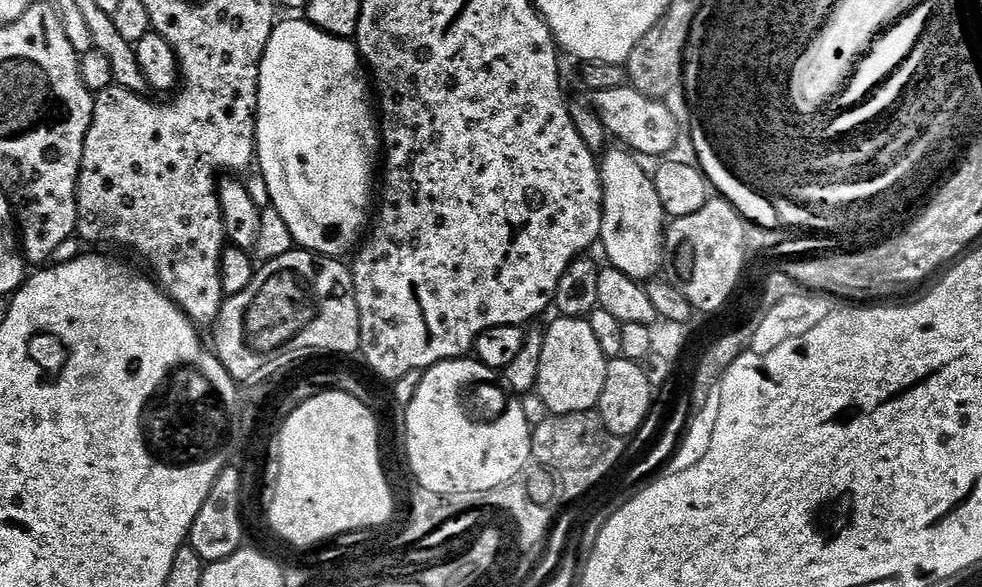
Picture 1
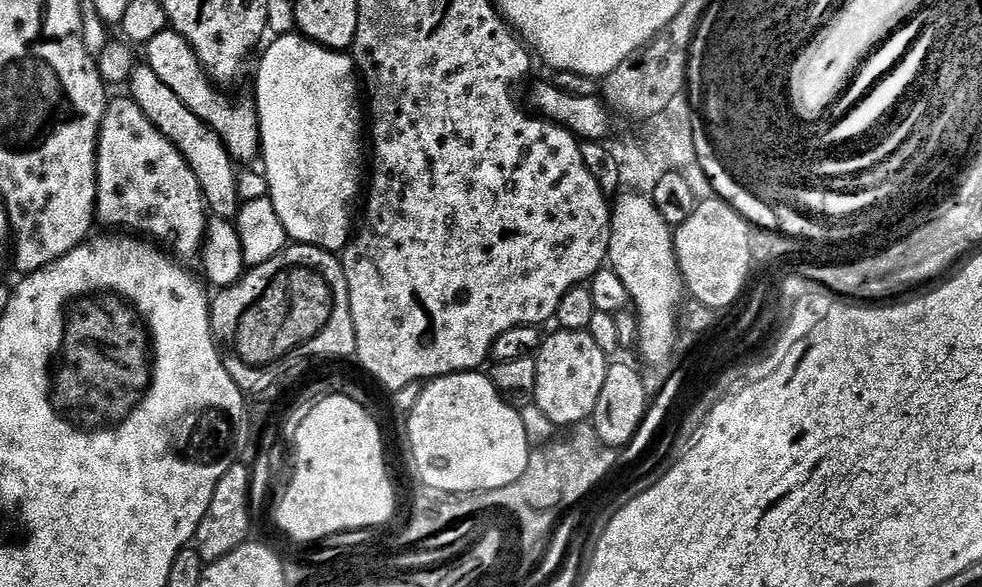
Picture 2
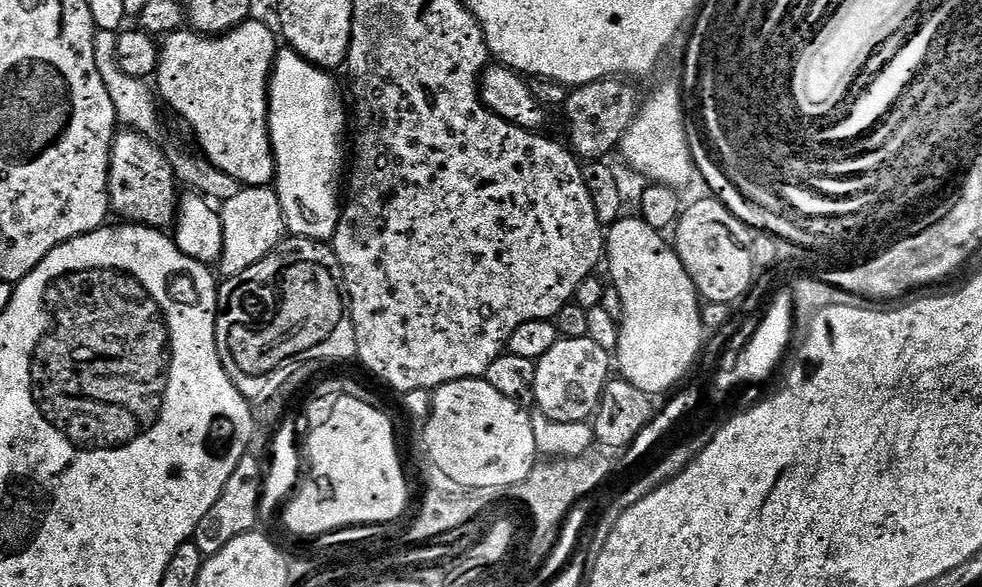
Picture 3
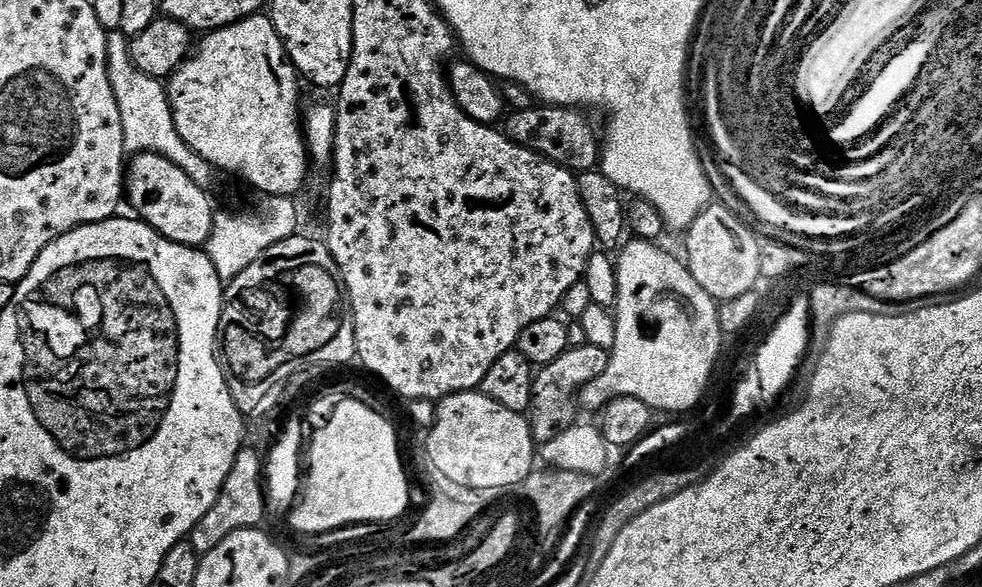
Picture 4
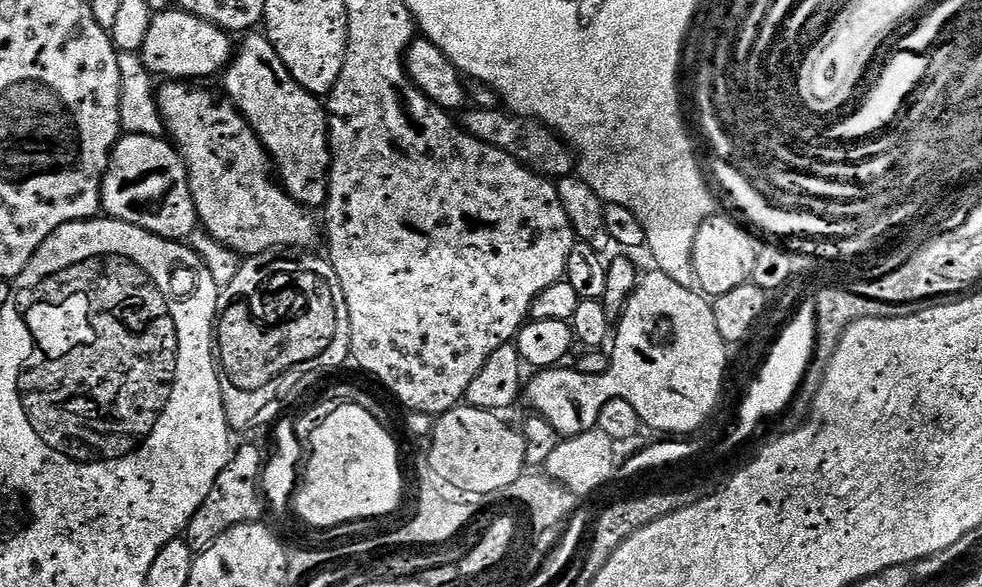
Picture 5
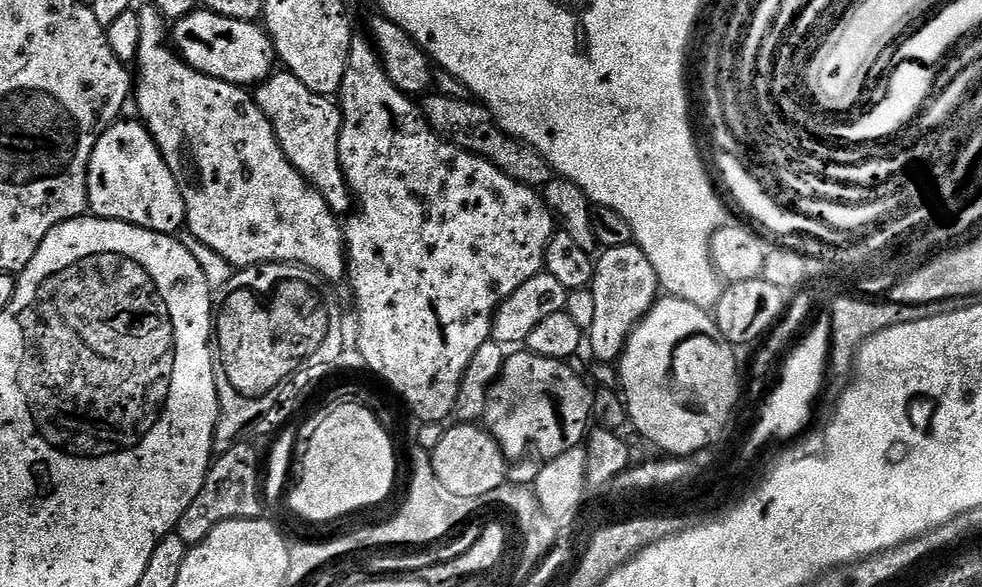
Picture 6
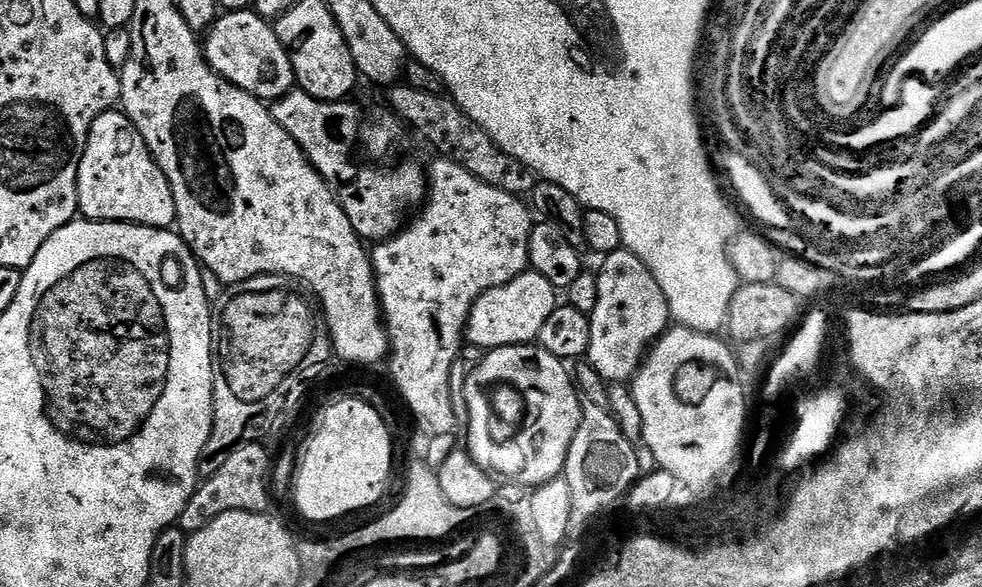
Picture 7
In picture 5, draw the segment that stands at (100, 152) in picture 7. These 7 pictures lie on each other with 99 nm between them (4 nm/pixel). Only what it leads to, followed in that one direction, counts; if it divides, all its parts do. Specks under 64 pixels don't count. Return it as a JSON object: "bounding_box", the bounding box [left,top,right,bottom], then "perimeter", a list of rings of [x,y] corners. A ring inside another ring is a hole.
{"bounding_box":[102,135,198,241],"perimeter":[[[121,135],[104,175],[102,200],[103,211],[111,219],[133,224],[164,240],[187,241],[198,228],[196,202],[188,184],[188,168],[179,151],[159,136]]]}

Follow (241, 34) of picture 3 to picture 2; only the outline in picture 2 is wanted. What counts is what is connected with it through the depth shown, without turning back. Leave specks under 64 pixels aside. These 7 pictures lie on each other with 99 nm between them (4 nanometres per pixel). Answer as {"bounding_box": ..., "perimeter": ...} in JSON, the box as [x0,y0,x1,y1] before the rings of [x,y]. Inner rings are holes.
{"bounding_box":[146,30,261,161],"perimeter":[[[171,30],[157,34],[155,38],[150,38],[146,52],[146,63],[154,70],[154,74],[158,74],[158,78],[162,78],[162,82],[166,82],[166,86],[170,86],[170,90],[174,90],[174,94],[178,94],[186,106],[190,106],[190,110],[203,124],[220,135],[220,141],[233,161],[252,160],[255,156],[257,159],[261,155],[260,120],[256,117],[255,107],[251,103],[231,104],[205,72],[196,51],[186,42],[186,38]]]}

